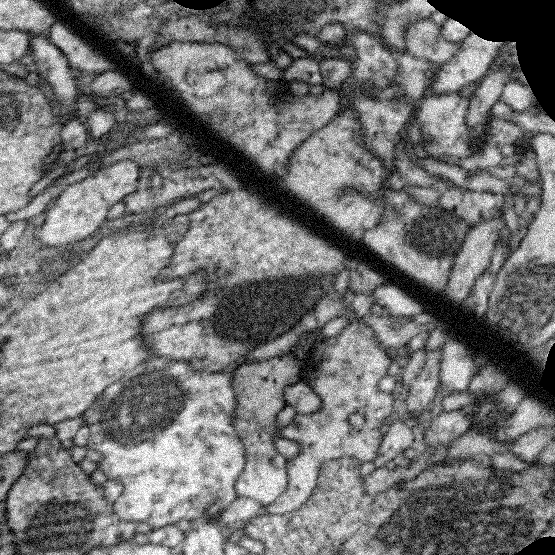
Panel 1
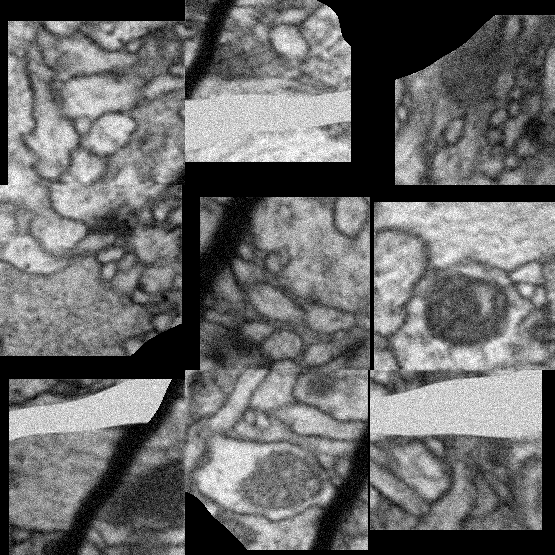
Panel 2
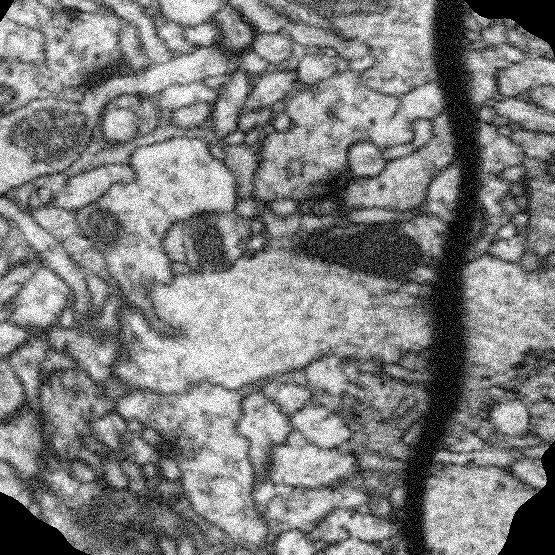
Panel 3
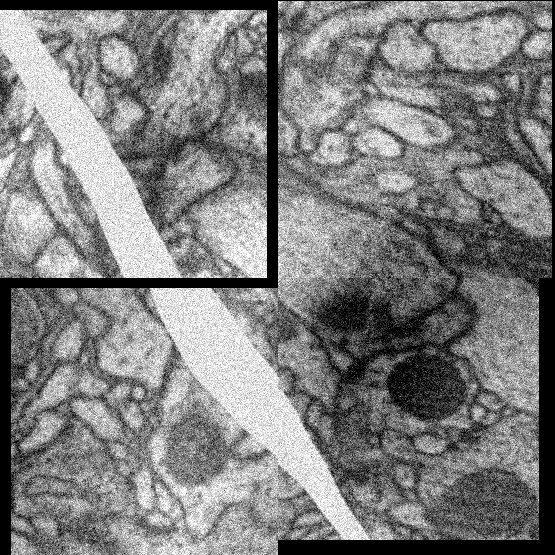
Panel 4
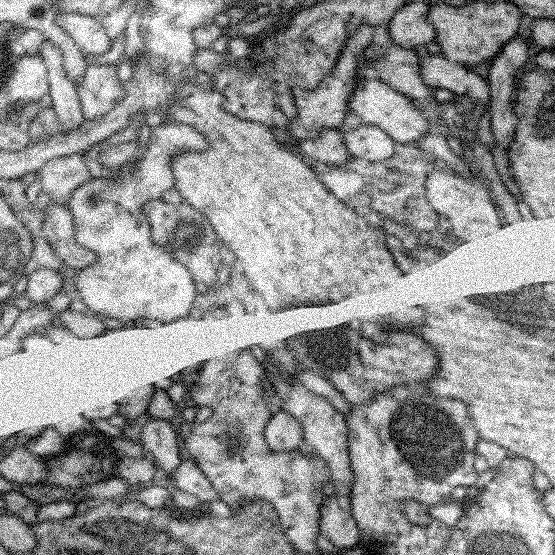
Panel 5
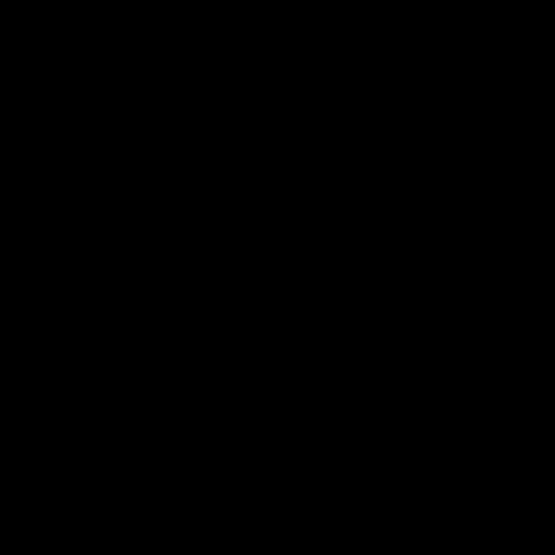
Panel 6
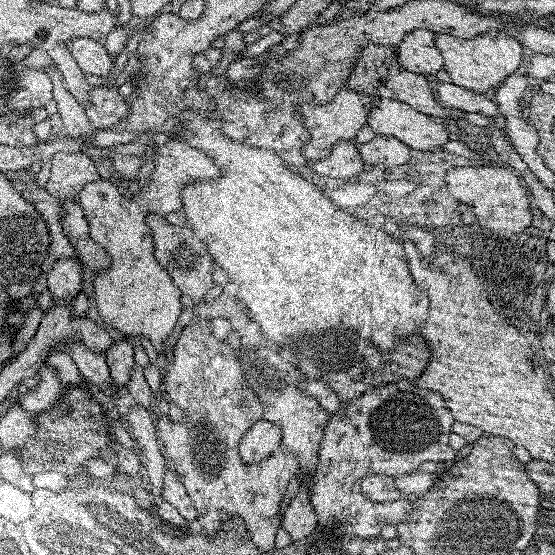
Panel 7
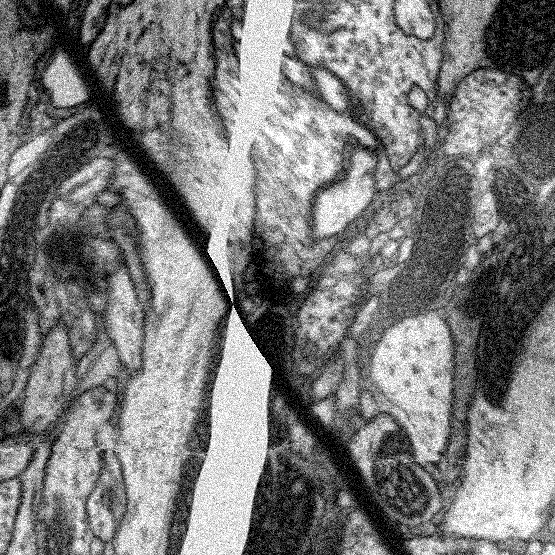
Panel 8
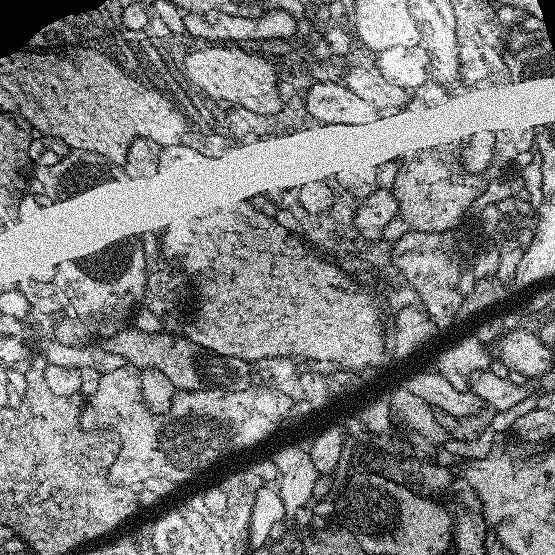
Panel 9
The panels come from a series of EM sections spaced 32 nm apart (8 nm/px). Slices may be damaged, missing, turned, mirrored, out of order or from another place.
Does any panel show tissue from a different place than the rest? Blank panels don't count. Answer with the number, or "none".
8

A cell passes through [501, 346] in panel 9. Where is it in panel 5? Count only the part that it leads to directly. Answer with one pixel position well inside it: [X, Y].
[87, 32]

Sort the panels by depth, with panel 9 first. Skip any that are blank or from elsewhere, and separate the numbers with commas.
9, 4, 7, 5, 2, 3, 1

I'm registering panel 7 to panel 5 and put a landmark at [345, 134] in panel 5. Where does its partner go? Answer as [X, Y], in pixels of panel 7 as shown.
[359, 147]

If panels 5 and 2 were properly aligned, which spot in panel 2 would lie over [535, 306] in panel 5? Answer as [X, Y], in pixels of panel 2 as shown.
[240, 44]

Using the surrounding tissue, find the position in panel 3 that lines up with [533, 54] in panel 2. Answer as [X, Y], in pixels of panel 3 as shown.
[182, 510]

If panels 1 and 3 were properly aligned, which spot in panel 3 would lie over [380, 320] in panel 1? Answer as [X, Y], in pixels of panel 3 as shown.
[243, 181]

